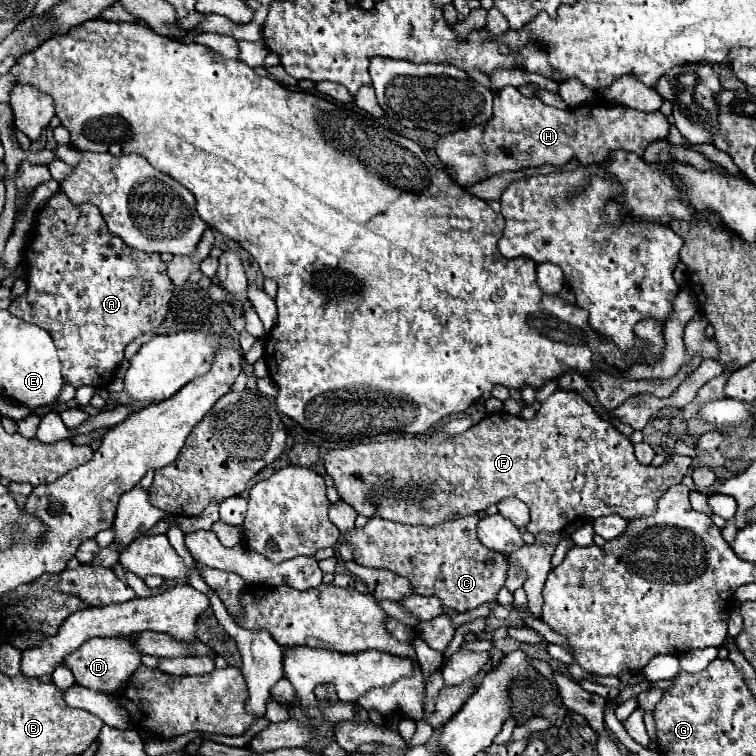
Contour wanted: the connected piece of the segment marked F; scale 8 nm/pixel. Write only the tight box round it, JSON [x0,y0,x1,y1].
[324,390,690,536]

